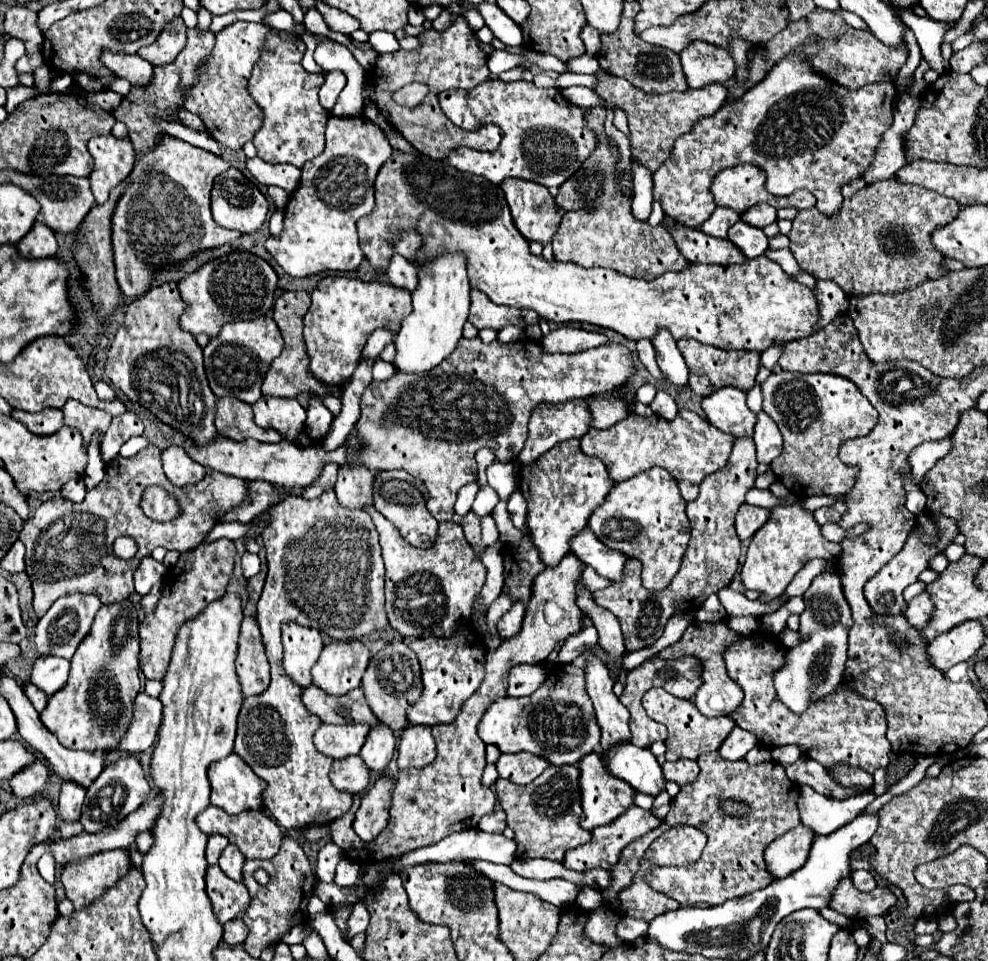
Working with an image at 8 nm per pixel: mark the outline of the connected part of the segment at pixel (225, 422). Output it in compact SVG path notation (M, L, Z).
M219 398L217 414L215 414L217 432L233 438L245 440L253 438L259 442L279 442L279 434L275 430L263 430L253 422L253 410L249 404L239 402L237 398Z

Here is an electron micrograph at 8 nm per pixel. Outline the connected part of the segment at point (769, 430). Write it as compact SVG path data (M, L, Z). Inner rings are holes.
M765 412L757 414L753 442L757 446L757 462L761 464L771 464L783 450L783 438L779 434L779 428L771 418L767 418Z

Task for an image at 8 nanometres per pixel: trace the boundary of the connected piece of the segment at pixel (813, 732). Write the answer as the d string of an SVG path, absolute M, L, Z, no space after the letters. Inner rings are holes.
M747 634L725 648L723 658L727 674L743 688L745 694L743 702L731 716L737 726L753 732L767 748L795 744L801 748L803 756L817 760L827 770L833 770L839 764L855 766L869 774L873 774L877 768L886 768L890 763L891 746L886 738L887 720L883 706L863 698L845 684L839 684L835 694L819 698L819 702L811 702L803 714L793 714L779 702L771 682L771 674L783 666L785 654L787 648L781 644L781 640L765 634Z

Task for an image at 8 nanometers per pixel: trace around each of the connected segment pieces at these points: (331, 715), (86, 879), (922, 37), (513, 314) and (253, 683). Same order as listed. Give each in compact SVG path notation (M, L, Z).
M307 686L301 694L303 706L319 716L323 724L355 724L365 722L369 726L377 724L375 714L367 706L363 688L355 688L343 696L329 696L317 686Z
M111 850L71 862L61 872L65 896L73 902L75 910L81 910L115 886L115 882L129 870L131 862L127 850Z
M903 8L901 18L915 32L917 42L921 46L921 56L929 62L929 68L937 74L945 74L949 70L949 62L942 57L941 42L951 24L935 22L931 18L919 18L911 12L911 8Z
M471 290L469 322L473 326L477 326L479 330L481 328L501 330L503 326L511 326L511 324L527 328L529 324L539 324L539 316L533 310L497 306L481 290Z
M255 616L243 618L235 672L239 674L243 698L257 696L269 686L269 662L265 656L265 646L261 642L261 632Z

